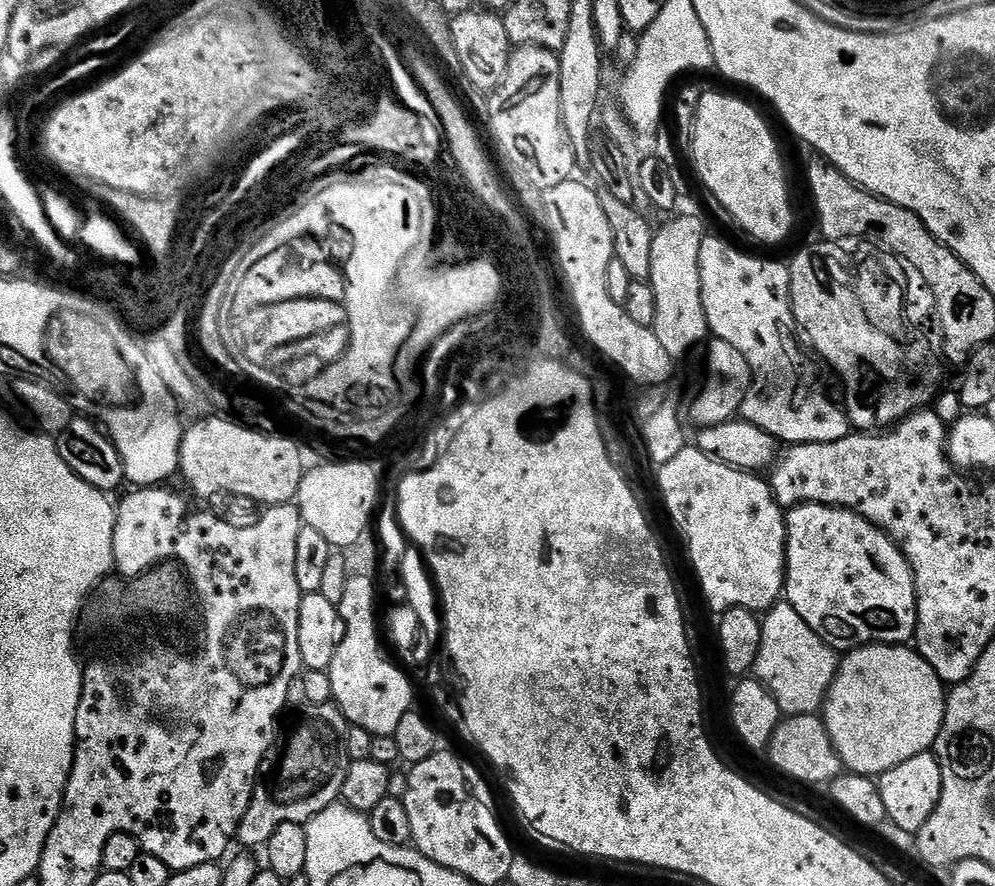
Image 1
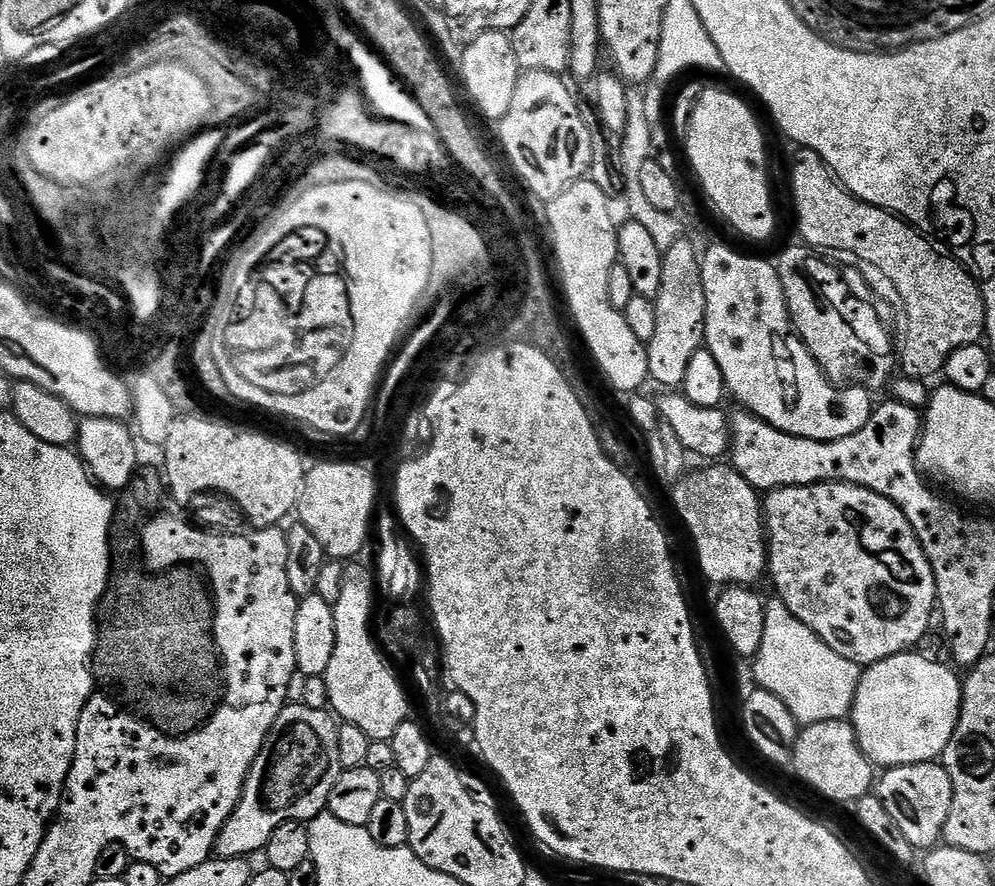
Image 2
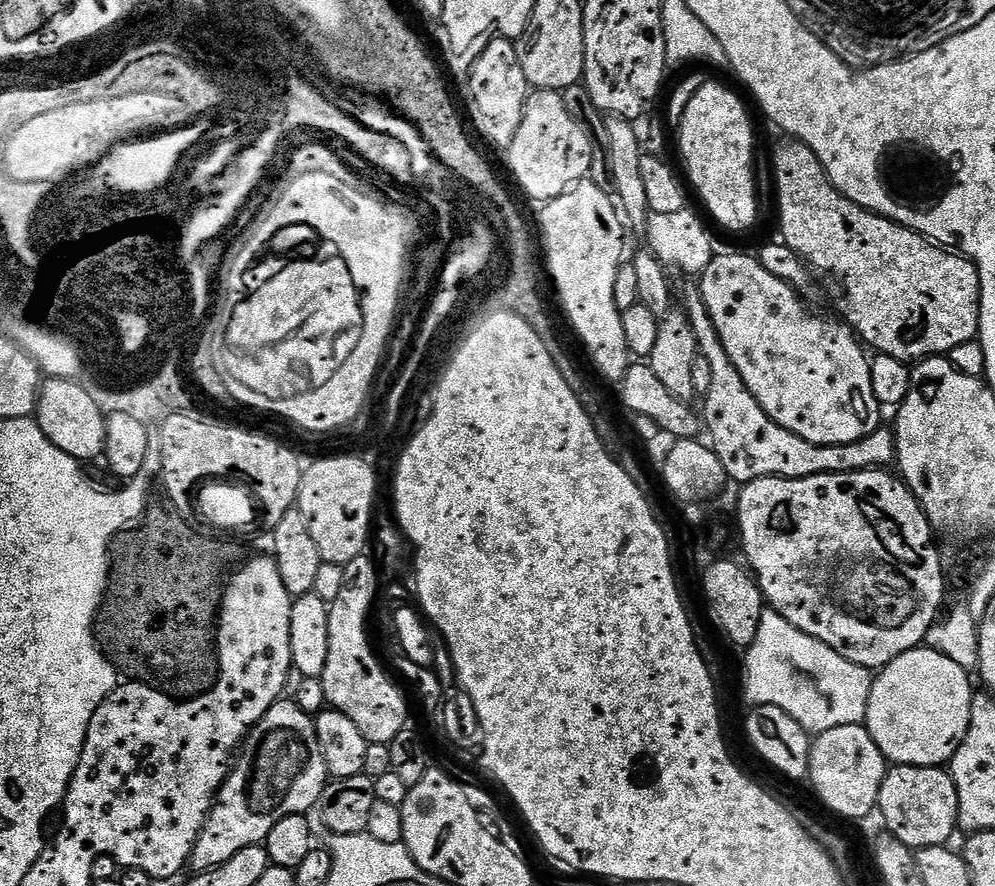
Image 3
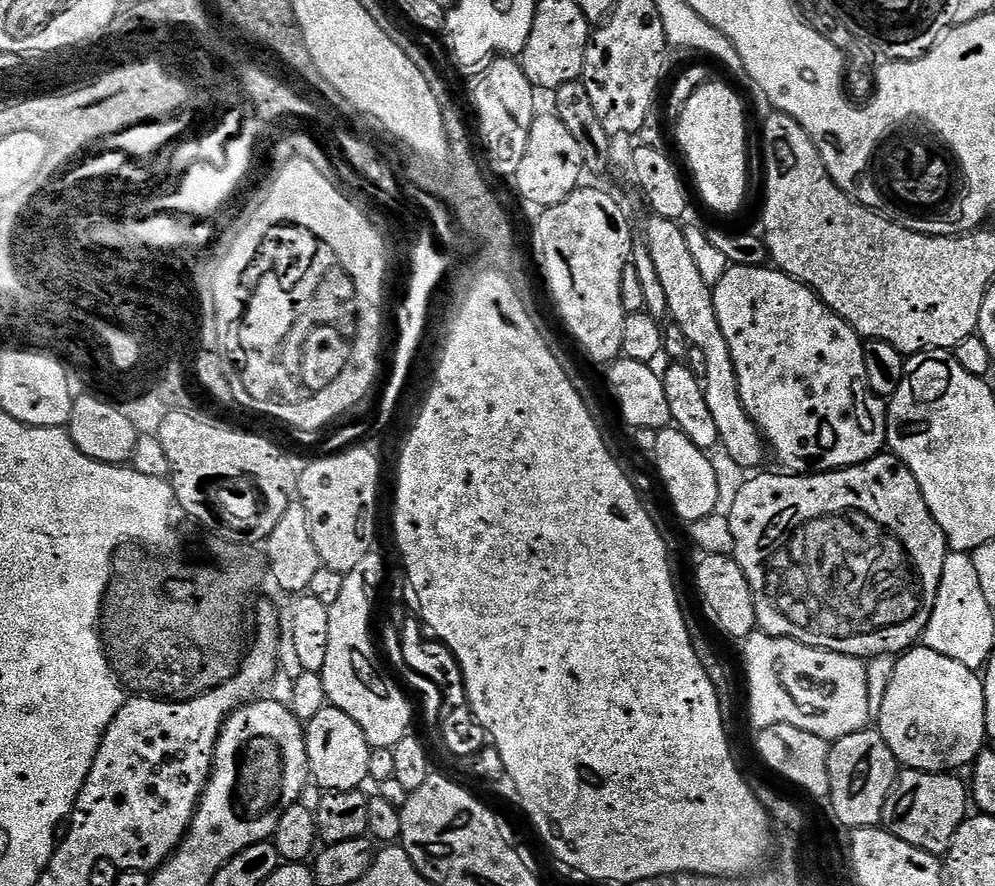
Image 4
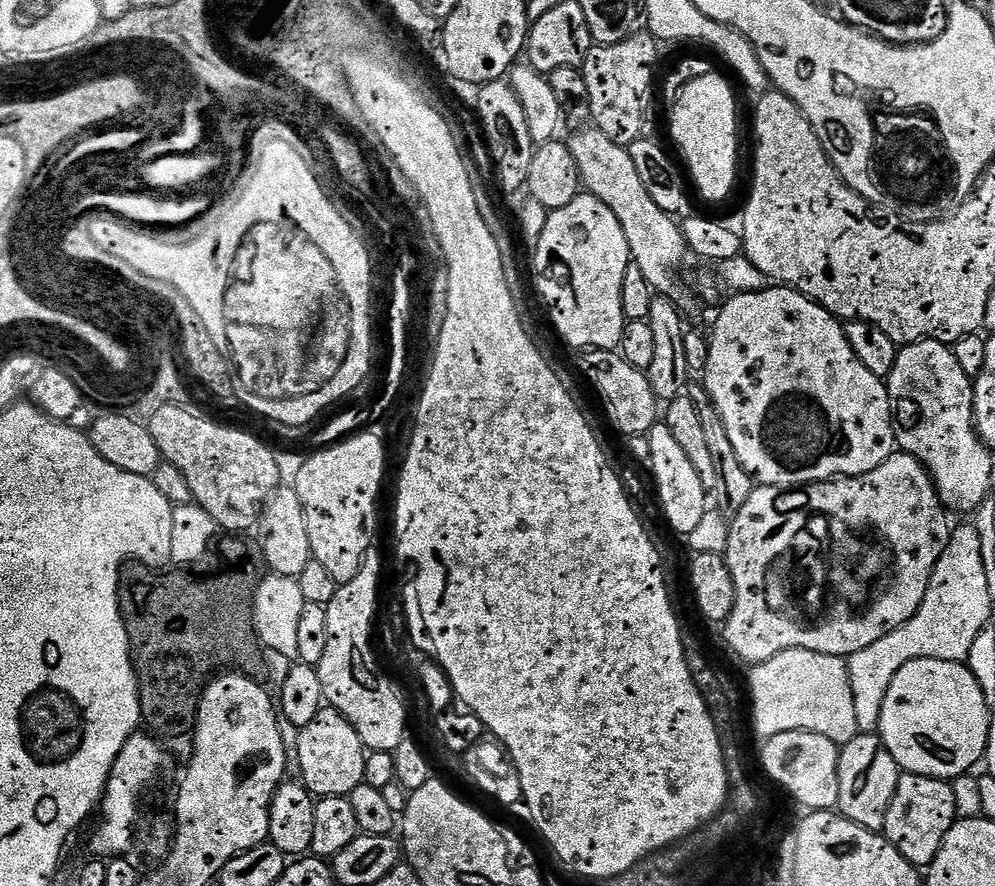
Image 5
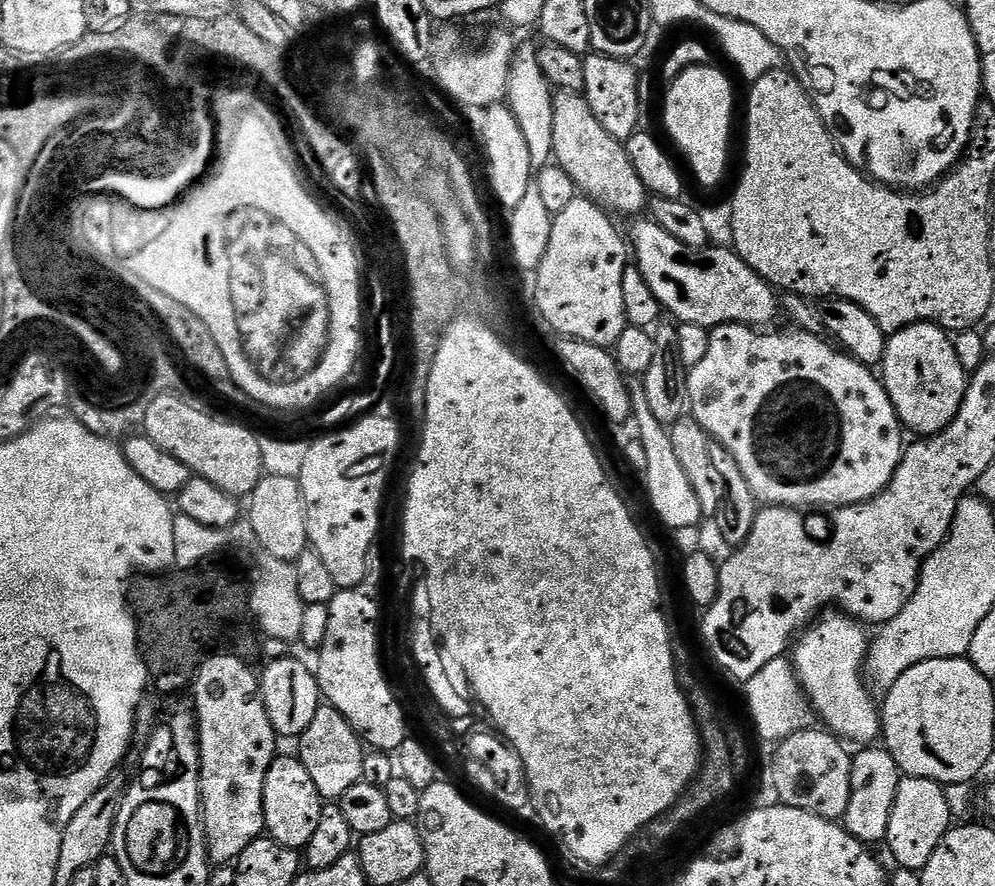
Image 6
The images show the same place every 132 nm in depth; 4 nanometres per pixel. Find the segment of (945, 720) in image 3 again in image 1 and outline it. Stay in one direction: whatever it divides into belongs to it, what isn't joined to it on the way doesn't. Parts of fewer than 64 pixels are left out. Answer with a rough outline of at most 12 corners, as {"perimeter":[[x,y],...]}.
{"perimeter":[[908,646],[839,661],[822,719],[849,773],[929,751],[946,686]]}

